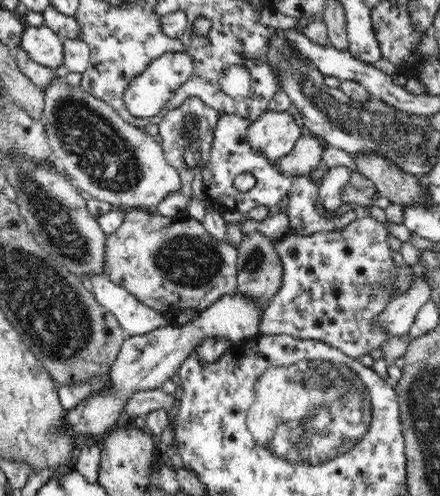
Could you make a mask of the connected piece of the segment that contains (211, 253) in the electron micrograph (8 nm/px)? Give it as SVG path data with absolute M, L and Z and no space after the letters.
M130 209L121 227L106 237L104 273L155 311L201 311L223 295L238 293L237 258L235 247L213 239L202 222L186 212L169 218L153 210Z

